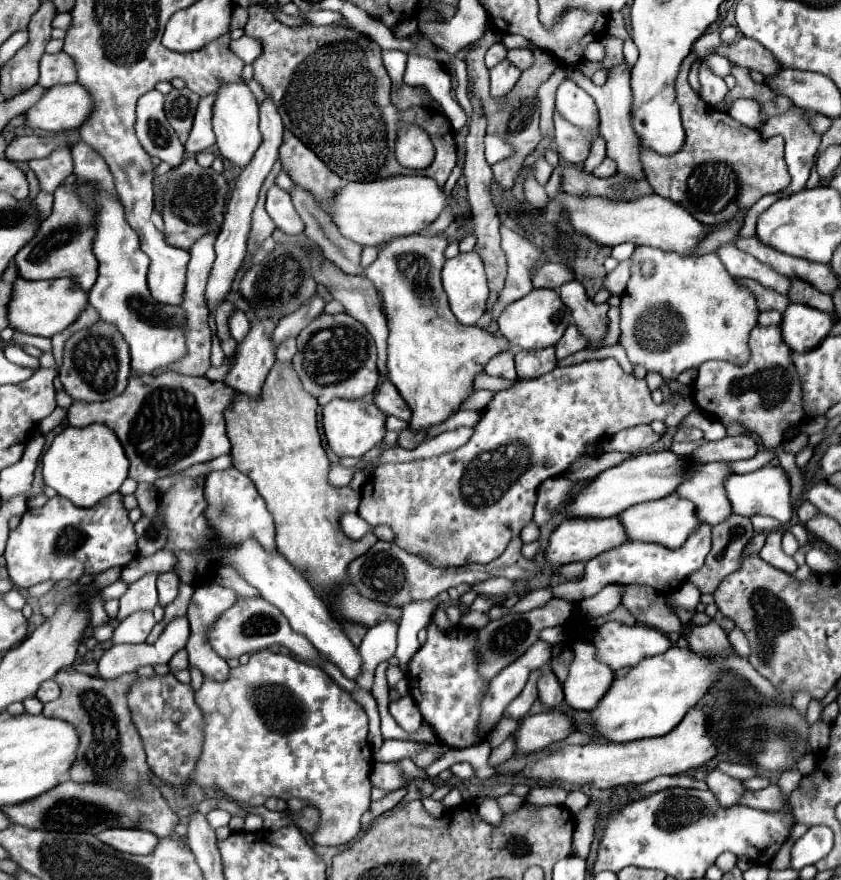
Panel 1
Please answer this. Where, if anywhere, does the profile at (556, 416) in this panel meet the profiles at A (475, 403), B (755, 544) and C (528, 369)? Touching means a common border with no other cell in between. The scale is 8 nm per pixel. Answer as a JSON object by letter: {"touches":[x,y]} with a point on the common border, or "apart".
{"A":{"touches":[489,402]},"B":"apart","C":{"touches":[539,376]}}

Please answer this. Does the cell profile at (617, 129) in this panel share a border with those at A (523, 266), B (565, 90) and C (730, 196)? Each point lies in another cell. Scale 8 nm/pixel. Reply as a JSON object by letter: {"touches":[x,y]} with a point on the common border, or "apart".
{"A":"apart","B":{"touches":[594,102]},"C":{"touches":[639,161]}}

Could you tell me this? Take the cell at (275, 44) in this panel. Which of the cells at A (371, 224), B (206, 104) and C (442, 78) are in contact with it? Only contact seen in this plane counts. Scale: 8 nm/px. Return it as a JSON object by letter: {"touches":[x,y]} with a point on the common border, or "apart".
{"A":{"touches":[395,176]},"B":"apart","C":{"touches":[449,121]}}

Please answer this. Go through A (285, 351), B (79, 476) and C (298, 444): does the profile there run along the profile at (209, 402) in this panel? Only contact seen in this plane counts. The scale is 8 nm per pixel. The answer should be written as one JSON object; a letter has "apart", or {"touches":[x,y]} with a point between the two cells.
{"A":"apart","B":{"touches":[114,434]},"C":{"touches":[225,424]}}

